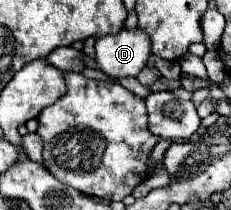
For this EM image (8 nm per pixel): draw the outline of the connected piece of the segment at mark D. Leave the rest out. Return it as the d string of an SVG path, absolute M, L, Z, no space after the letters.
M121 28L117 34L107 34L107 36L97 38L95 52L97 52L97 66L107 76L111 78L137 76L151 56L151 38L141 28L133 28L133 30Z

